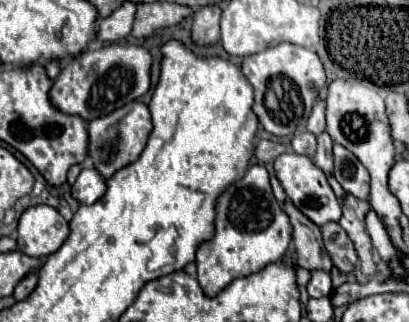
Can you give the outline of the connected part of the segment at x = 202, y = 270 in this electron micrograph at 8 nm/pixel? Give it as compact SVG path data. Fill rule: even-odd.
M250 165L244 177L232 183L216 201L216 235L196 251L198 283L206 297L216 297L240 275L252 275L268 263L280 261L292 239L288 215L272 195L270 175L264 165Z

